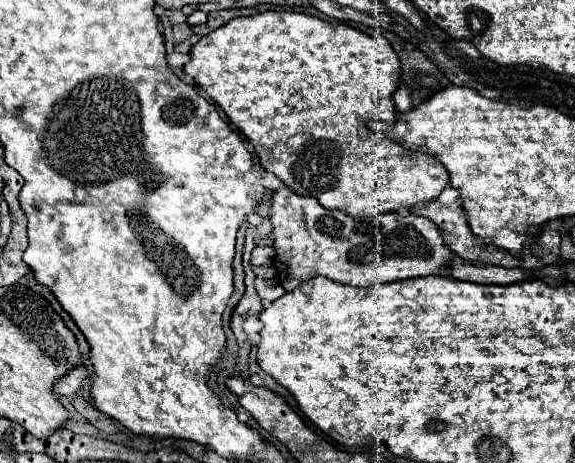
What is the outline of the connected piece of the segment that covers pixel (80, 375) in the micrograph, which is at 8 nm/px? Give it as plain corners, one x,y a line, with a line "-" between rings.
72,368
62,380
54,382
54,392
60,396
76,394
90,380
90,372
86,368

